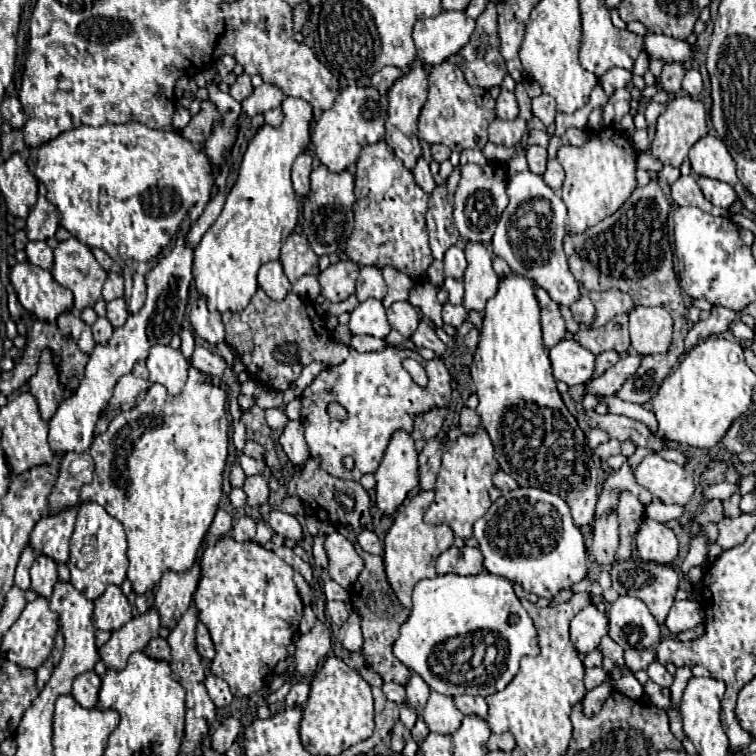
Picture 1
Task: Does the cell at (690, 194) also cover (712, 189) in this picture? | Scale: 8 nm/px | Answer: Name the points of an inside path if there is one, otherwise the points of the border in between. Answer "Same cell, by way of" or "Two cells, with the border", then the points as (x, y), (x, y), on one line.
Two cells, with the border (697, 177), (696, 181), (701, 192), (703, 192), (703, 196), (711, 204), (727, 209)

